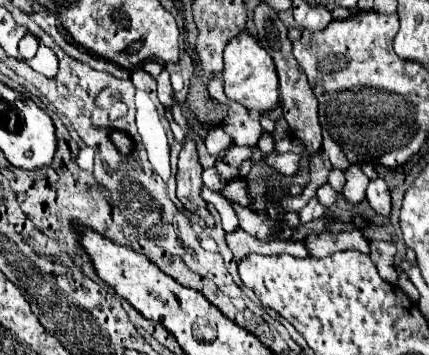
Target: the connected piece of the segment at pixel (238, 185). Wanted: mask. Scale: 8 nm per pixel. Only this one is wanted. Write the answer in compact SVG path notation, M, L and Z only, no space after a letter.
M229 180L227 186L221 190L229 200L241 204L241 206L249 206L249 196L247 196L247 190L245 190L245 182L243 180Z

